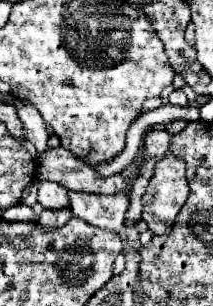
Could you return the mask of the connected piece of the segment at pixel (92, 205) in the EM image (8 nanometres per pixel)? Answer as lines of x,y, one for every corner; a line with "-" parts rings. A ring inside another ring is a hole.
69,191
71,211
75,217
123,235
125,229
125,213
129,209
129,197
123,191
113,195
93,195
93,193
75,193

